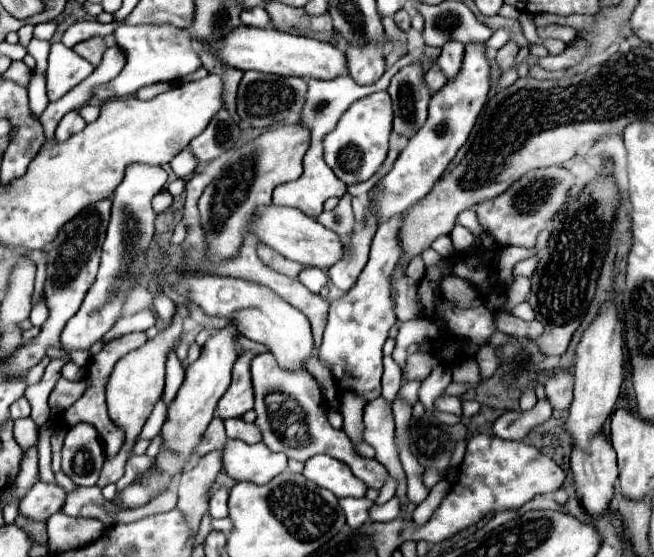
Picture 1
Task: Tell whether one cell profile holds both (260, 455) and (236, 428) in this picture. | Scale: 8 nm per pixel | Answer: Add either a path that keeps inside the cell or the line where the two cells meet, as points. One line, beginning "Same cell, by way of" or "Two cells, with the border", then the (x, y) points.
Two cells, with the border (227, 438), (239, 439), (240, 441), (249, 444), (256, 444), (262, 441)

